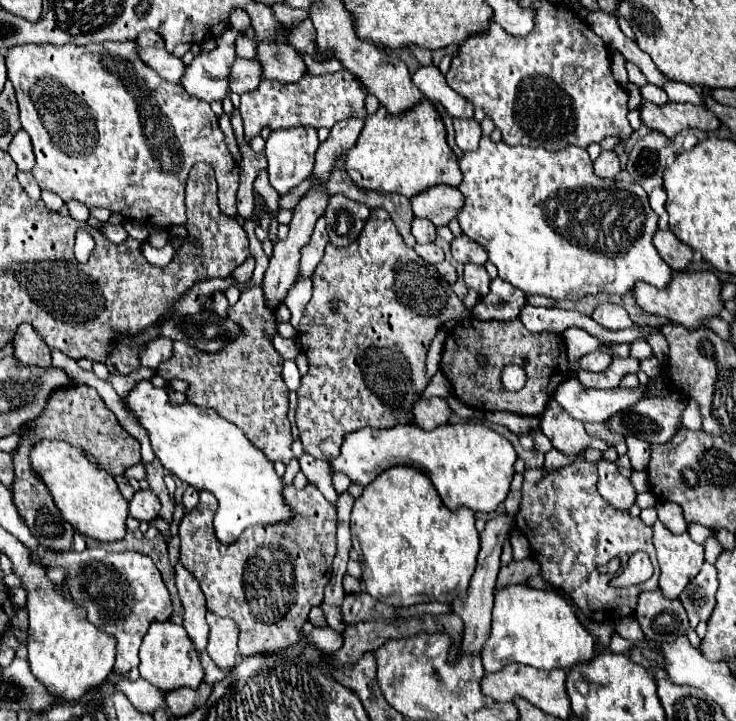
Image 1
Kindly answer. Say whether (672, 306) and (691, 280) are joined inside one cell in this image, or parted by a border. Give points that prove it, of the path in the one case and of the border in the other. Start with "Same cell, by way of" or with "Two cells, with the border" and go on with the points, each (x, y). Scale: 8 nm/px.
Same cell, by way of (684, 295)

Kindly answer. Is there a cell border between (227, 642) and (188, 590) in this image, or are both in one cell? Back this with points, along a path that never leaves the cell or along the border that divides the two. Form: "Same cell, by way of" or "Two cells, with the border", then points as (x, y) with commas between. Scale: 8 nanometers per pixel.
Two cells, with the border (206, 649), (208, 643), (208, 625), (206, 622), (206, 612), (208, 610)

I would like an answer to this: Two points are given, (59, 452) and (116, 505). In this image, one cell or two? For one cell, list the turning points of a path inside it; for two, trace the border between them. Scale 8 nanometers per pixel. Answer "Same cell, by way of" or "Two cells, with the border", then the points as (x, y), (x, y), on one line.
Same cell, by way of (84, 485)

